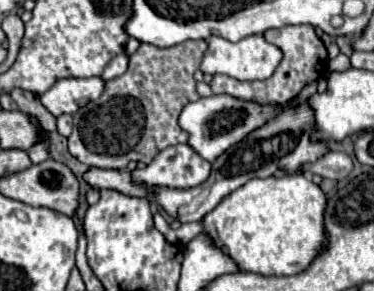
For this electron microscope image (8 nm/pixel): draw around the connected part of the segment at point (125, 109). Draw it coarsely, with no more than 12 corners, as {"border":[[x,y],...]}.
{"border":[[141,43],[73,115],[69,153],[123,171],[185,143],[207,43]]}

